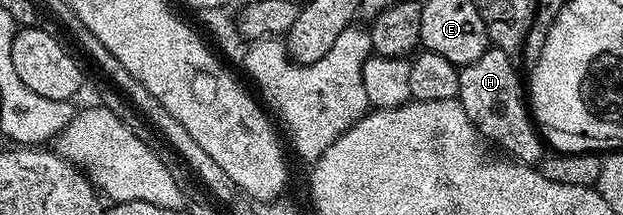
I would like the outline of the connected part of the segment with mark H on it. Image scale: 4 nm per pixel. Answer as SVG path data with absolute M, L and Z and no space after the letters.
M490 47L483 55L479 55L479 59L475 59L475 63L460 66L457 97L463 111L467 111L469 122L482 137L492 144L494 141L502 149L498 150L512 160L536 166L543 156L543 137L535 128L535 121L523 92L523 81L522 78L521 81L517 78L513 60L510 54Z

